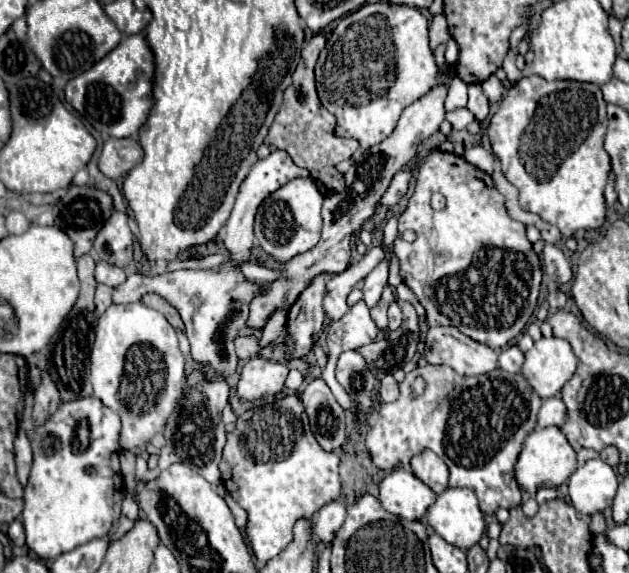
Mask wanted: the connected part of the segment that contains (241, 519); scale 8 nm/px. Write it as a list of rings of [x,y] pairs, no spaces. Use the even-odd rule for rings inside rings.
[[[226,495],[224,497],[226,499],[226,503],[228,503],[228,507],[230,507],[230,511],[234,513],[234,519],[236,519],[236,525],[240,527],[240,531],[244,531],[246,529],[246,523],[248,523],[248,513],[230,497],[230,495]]]

